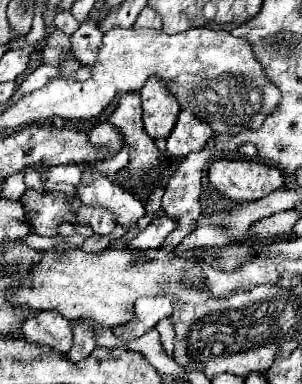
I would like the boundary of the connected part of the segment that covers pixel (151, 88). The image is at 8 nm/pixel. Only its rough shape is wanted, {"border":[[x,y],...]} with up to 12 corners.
{"border":[[148,78],[140,90],[146,134],[168,138],[180,106],[166,84]]}

